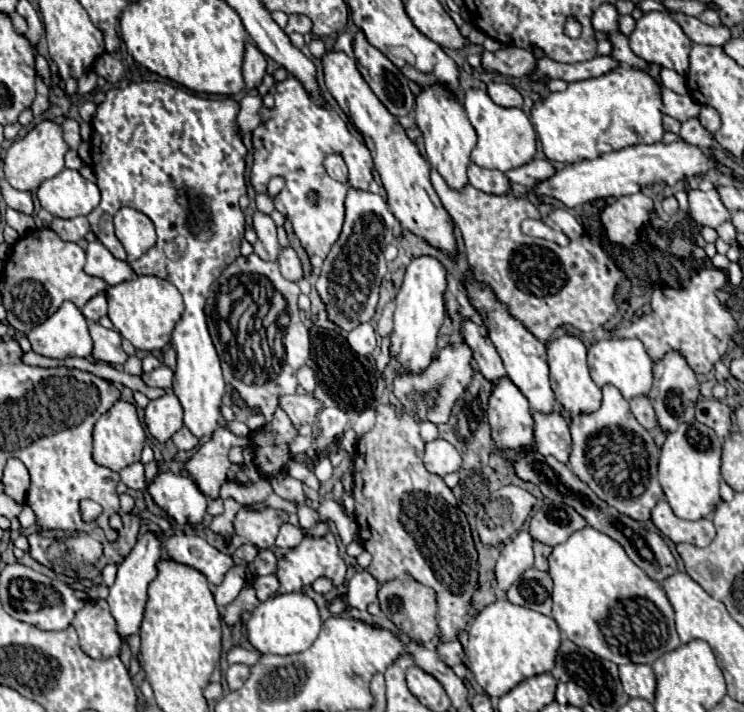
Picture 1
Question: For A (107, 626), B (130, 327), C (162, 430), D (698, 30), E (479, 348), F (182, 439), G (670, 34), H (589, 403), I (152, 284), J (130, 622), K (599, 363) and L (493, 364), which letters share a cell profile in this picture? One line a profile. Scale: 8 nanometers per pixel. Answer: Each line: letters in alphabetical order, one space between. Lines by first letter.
A
B I
C
D
E L
F
G
H
J
K

